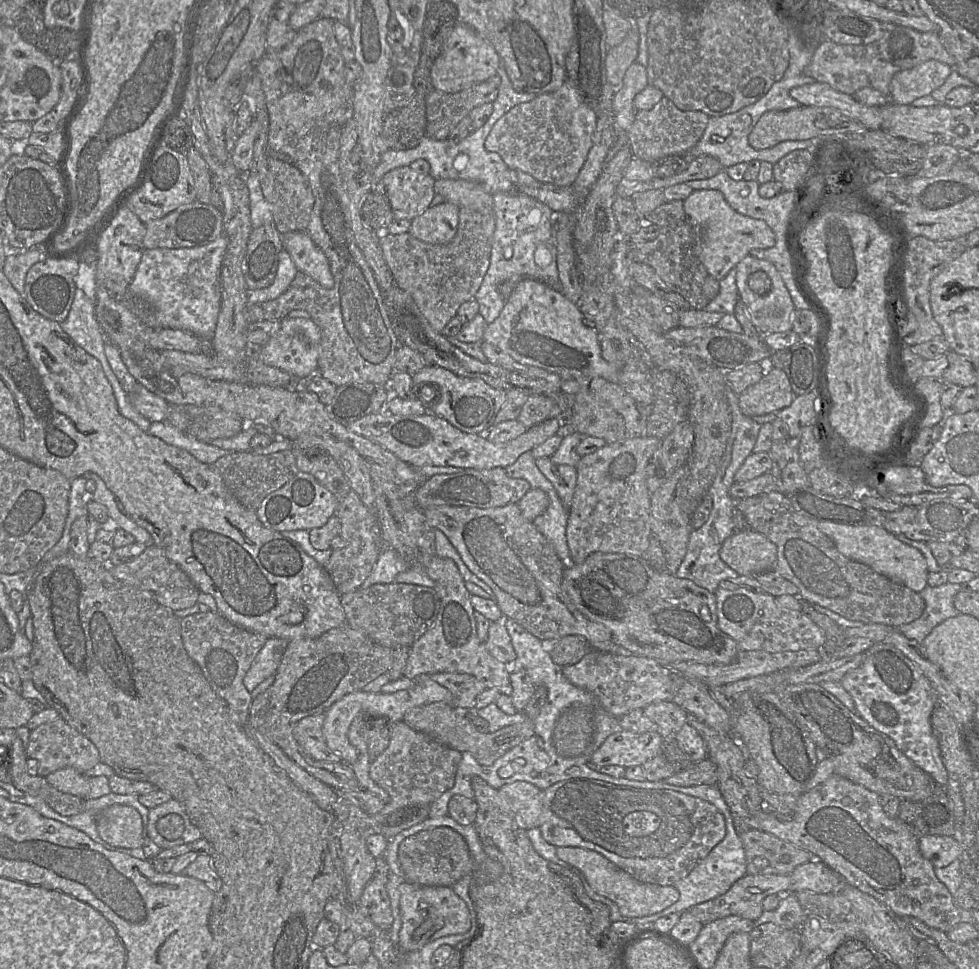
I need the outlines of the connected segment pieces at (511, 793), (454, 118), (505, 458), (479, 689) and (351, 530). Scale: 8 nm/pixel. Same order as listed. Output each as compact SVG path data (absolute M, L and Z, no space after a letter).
M525 781L505 784L498 790L509 800L520 828L529 830L541 825L542 790Z
M487 81L474 84L457 93L433 90L426 97L426 135L446 140L455 126L477 106L493 103L498 88Z
M382 407L379 413L366 415L348 424L347 428L378 443L414 468L432 465L483 470L495 467L506 468L512 465L522 453L531 451L555 435L562 423L561 418L551 418L528 428L513 440L492 443L485 434L465 433L431 412L419 416L400 416L385 413Z
M446 672L427 675L451 692L452 705L460 711L474 708L476 697L486 689L482 682L469 674Z
M350 491L338 502L336 515L340 519L339 536L347 542L347 547L332 550L324 568L331 576L340 595L358 589L373 570L382 551L379 544L379 525L377 517L360 500L354 491Z

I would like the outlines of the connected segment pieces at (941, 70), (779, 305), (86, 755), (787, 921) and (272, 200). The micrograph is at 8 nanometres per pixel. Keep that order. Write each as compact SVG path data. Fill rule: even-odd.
M928 60L913 68L897 72L890 83L889 102L910 105L940 87L953 67L937 60Z
M749 254L736 265L736 270L736 285L739 292L739 298L744 303L751 322L760 334L782 333L792 329L792 315L795 311L795 306L790 293L774 264ZM759 270L766 272L771 279L771 288L763 295L753 292L748 285L750 275Z
M62 717L42 724L30 732L27 756L38 760L38 775L42 777L47 777L59 769L68 767L85 773L100 763L100 756L96 746L87 737L71 727Z
M795 893L780 895L779 905L775 910L763 911L760 917L754 920L753 927L771 922L786 929L799 930L808 913L799 903Z
M270 151L257 162L257 173L263 196L269 204L274 226L283 235L294 231L305 231L314 206L314 196L304 175L294 165L279 160Z

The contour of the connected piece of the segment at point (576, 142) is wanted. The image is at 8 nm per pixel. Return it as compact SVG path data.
M566 81L554 92L537 95L504 114L485 140L487 151L497 153L509 169L521 170L540 183L571 186L592 146L597 116Z

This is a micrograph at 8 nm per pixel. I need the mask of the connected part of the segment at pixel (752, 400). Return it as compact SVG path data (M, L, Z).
M767 368L766 374L757 383L748 386L738 395L739 407L748 417L760 416L788 407L796 397L786 373L778 368Z

